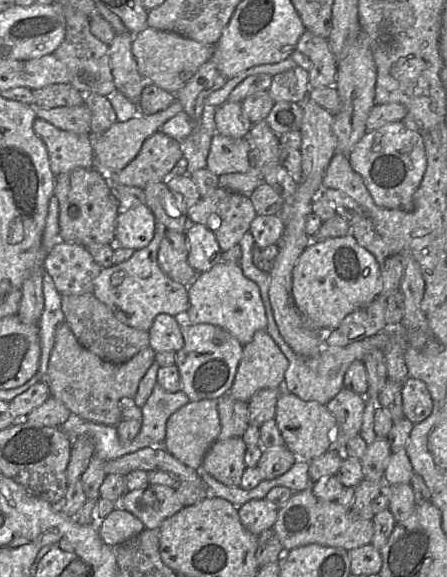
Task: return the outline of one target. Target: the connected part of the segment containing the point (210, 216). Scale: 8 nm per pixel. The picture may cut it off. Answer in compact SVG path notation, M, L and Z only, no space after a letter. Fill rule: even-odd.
M219 186L211 194L201 196L192 207L187 208L187 215L189 222L202 224L213 232L224 252L239 244L243 235L249 231L257 213L248 196Z

